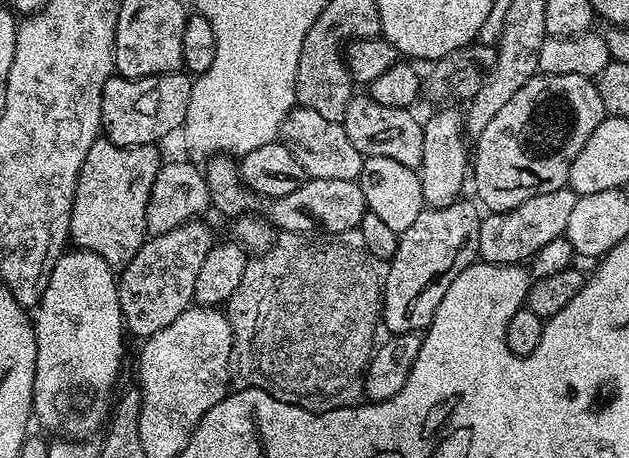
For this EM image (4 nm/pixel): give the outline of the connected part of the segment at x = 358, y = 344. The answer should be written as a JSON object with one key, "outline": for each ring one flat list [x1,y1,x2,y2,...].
{"outline":[[282,232,274,237,271,245,264,248,254,258,248,259,245,266,245,275,241,278,241,286,233,290,227,299,225,315,231,323,231,370,233,380,239,388,260,388,273,398,281,402,289,402,301,406,310,412,328,412,338,408,354,408,364,399,363,373,367,371,367,364,376,347,375,331,381,328,381,313,383,310,383,287,387,277,388,261,373,258,369,250,362,243,346,244,342,235,316,234,313,232,293,233]]}

